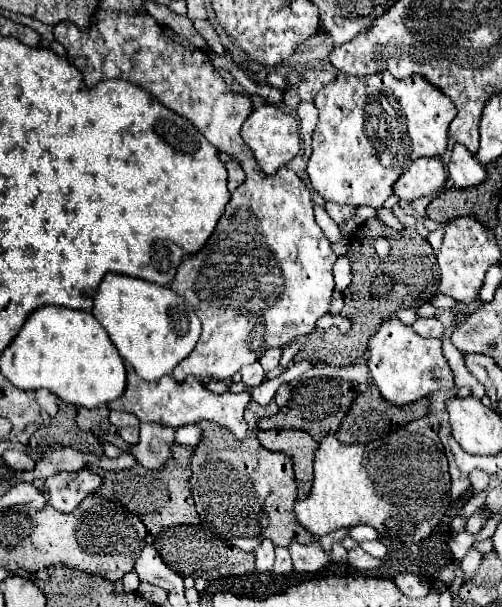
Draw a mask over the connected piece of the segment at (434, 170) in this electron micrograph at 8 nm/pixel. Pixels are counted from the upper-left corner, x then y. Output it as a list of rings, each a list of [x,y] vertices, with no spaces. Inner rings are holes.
[[[422,157],[410,165],[406,173],[394,183],[394,195],[400,201],[414,201],[424,195],[436,193],[446,179],[440,157]]]

